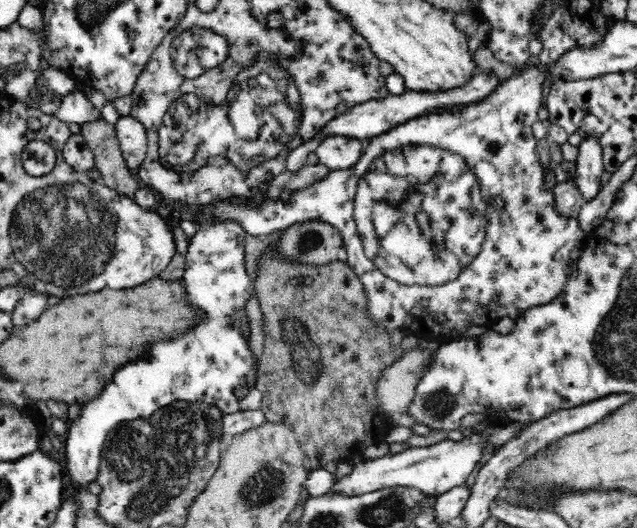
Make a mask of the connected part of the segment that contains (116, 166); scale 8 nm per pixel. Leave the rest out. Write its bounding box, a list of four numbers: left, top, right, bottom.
[80,118,138,199]

